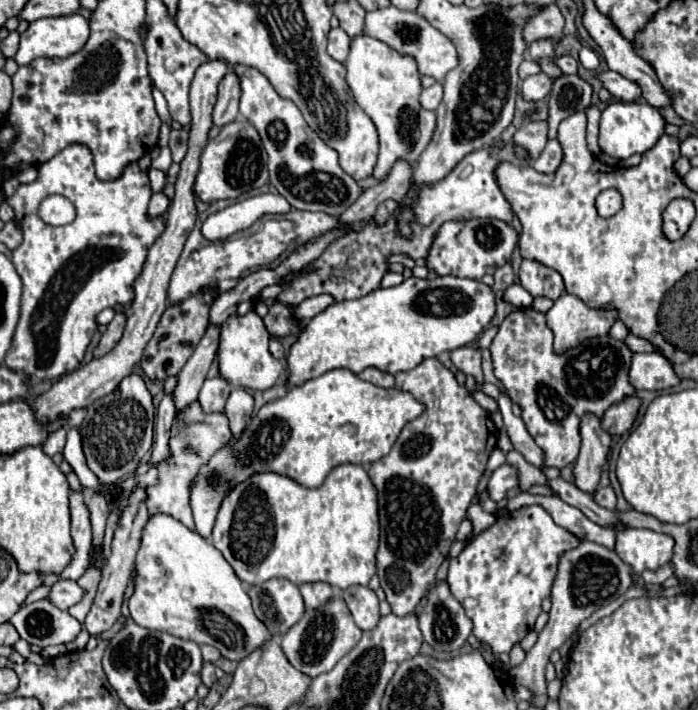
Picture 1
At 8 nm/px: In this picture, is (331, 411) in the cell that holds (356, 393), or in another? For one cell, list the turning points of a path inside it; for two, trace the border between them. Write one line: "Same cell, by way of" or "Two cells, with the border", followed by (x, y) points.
Same cell, by way of (341, 397)

